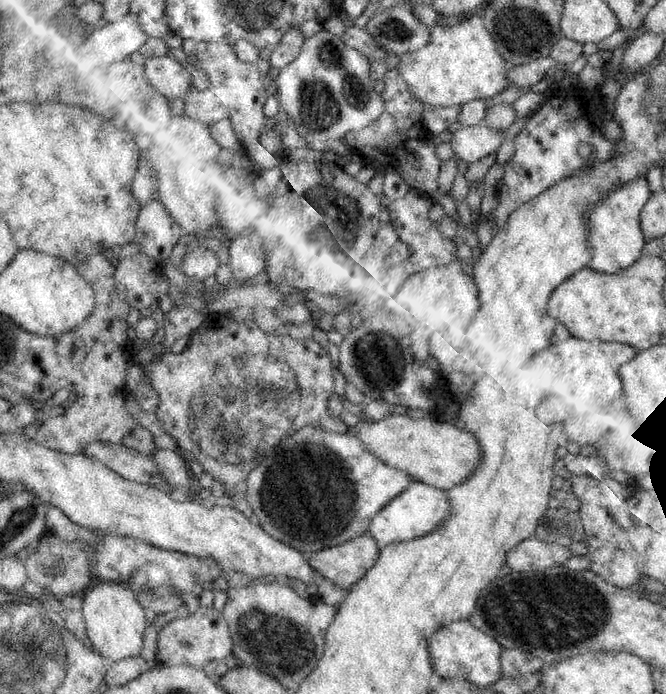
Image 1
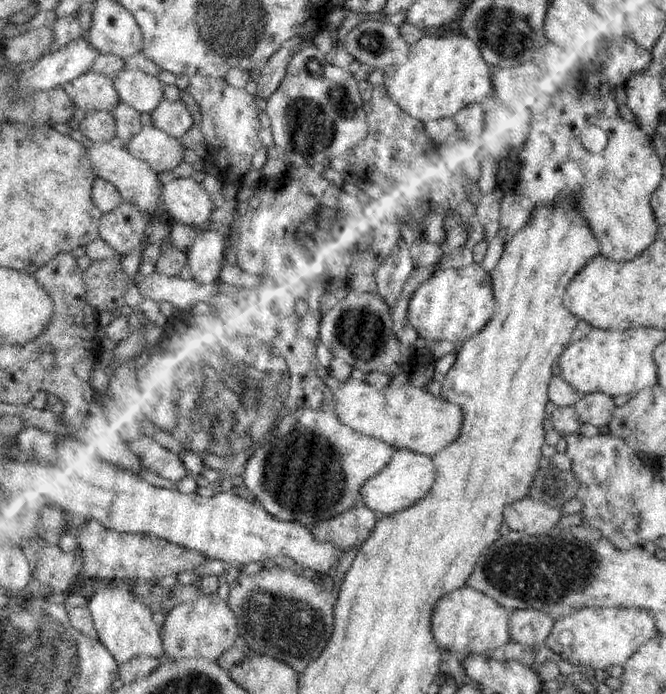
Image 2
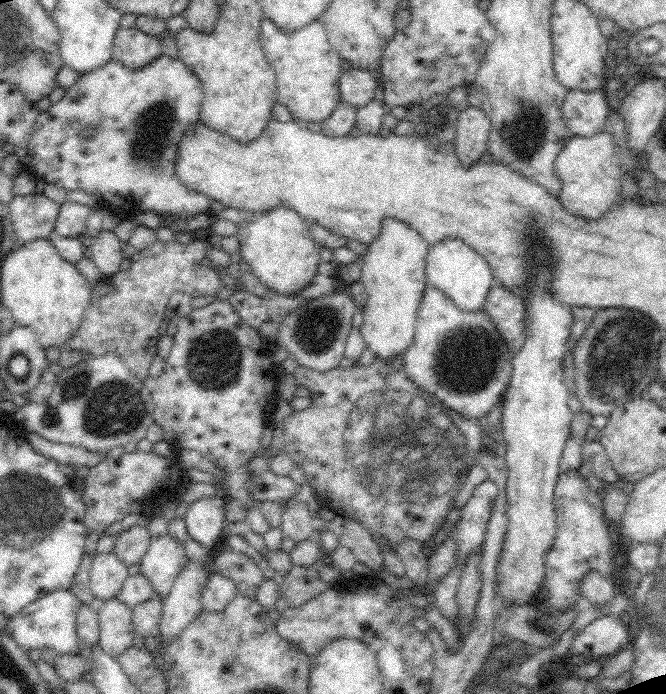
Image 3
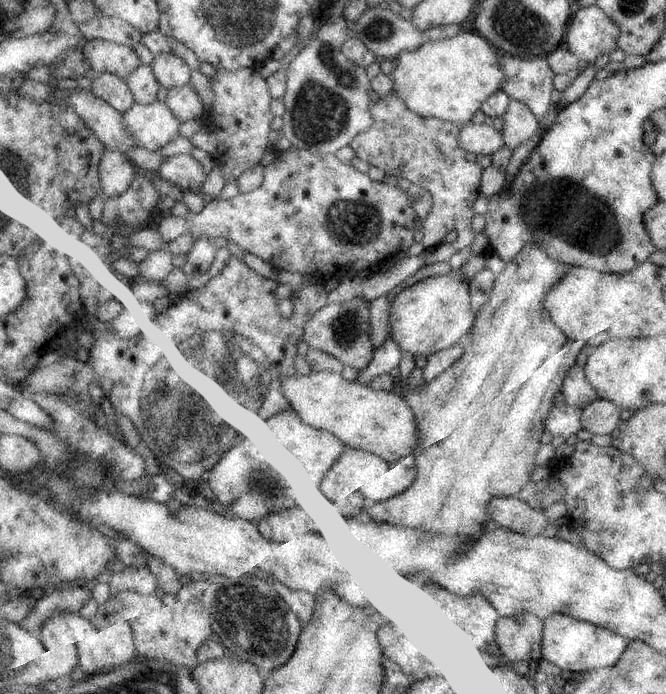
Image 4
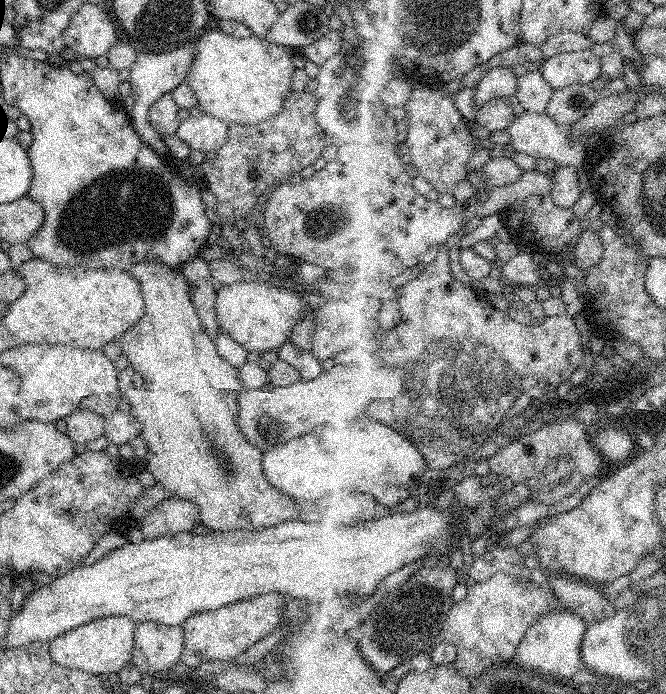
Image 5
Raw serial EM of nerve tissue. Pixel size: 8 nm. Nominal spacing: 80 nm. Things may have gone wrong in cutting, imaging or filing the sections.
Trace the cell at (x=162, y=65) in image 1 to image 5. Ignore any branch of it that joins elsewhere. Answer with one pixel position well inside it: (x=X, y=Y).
(x=500, y=83)

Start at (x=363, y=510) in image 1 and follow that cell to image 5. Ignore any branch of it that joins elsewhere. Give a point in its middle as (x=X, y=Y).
(x=365, y=458)

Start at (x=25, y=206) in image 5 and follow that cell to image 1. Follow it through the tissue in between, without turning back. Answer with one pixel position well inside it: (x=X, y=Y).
(x=662, y=211)

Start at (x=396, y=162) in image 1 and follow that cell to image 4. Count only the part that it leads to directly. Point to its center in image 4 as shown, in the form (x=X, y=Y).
(x=426, y=150)

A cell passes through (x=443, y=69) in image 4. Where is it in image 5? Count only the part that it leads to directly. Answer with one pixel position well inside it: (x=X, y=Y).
(x=242, y=80)

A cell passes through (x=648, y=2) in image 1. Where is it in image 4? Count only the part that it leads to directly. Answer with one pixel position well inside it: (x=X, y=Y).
(x=639, y=9)

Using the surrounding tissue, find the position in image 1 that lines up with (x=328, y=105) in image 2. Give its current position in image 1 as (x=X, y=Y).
(x=335, y=83)

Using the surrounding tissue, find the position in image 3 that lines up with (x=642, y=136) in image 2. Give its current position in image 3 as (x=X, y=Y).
(x=78, y=83)

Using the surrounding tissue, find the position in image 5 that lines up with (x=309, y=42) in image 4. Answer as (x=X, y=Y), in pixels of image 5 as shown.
(x=368, y=36)

